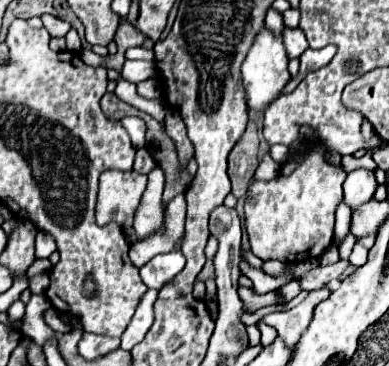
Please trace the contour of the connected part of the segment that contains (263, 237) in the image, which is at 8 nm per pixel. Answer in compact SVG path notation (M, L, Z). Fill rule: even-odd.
M325 146L311 150L303 164L287 178L271 182L251 180L245 204L245 228L251 252L263 260L307 262L319 258L333 242L335 210L343 202L343 184L347 172L325 160Z

